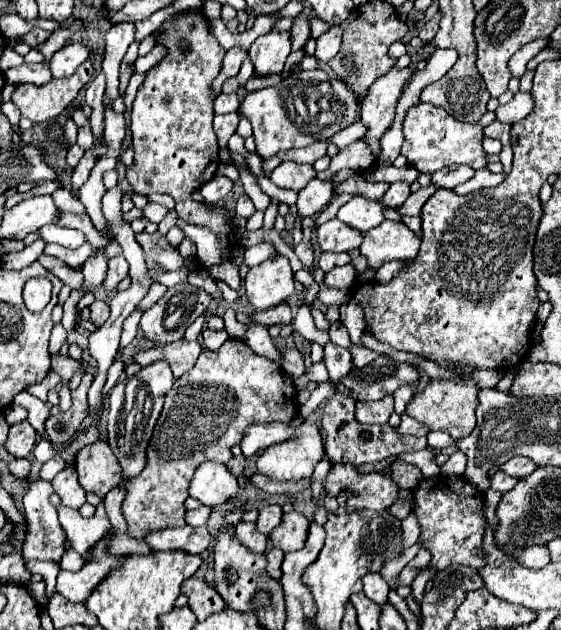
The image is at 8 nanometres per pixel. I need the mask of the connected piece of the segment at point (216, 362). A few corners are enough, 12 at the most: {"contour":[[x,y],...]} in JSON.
{"contour":[[243,339],[175,379],[121,483],[129,537],[187,525],[197,467],[249,425],[289,421],[297,389]]}

